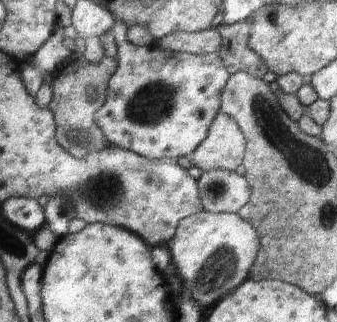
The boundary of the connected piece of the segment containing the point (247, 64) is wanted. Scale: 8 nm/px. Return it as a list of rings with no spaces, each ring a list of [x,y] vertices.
[[[248,20],[234,25],[218,25],[216,31],[222,35],[222,47],[220,47],[221,60],[225,62],[229,73],[245,71],[255,78],[263,78],[268,71],[262,58],[248,47],[248,39],[252,33],[252,23]]]

